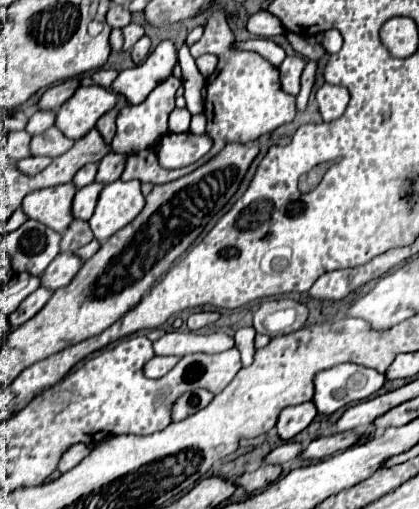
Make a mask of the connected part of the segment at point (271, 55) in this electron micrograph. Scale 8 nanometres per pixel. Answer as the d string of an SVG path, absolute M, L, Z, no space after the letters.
M255 38L249 39L249 41L243 41L243 43L237 43L237 49L247 49L247 51L257 51L259 55L263 55L269 63L273 63L275 67L279 67L279 63L285 59L285 51L269 41L269 39Z

